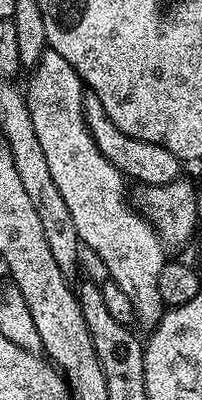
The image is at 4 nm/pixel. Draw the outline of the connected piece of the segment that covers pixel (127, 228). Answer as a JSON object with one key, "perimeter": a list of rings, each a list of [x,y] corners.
{"perimeter":[[[51,48],[45,50],[40,63],[31,71],[32,79],[26,85],[28,111],[30,120],[34,124],[34,132],[38,132],[38,144],[42,144],[42,152],[46,155],[46,164],[50,164],[50,176],[54,176],[54,184],[58,192],[62,192],[62,200],[66,200],[66,208],[70,208],[70,217],[74,219],[74,228],[78,228],[78,236],[85,247],[88,246],[100,257],[102,265],[108,269],[107,277],[130,300],[136,309],[136,322],[145,322],[148,328],[155,327],[165,312],[165,305],[160,300],[158,292],[158,276],[162,272],[166,261],[166,247],[157,236],[154,227],[148,219],[134,208],[131,201],[124,199],[124,185],[126,179],[102,152],[98,152],[98,144],[94,144],[94,136],[86,128],[84,119],[84,95],[86,87],[80,81],[78,72],[70,68],[63,56],[58,56]]]}

